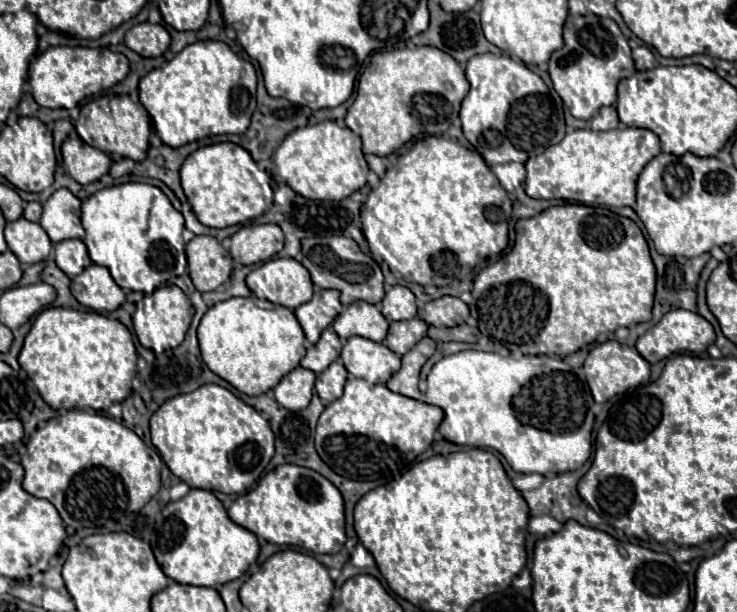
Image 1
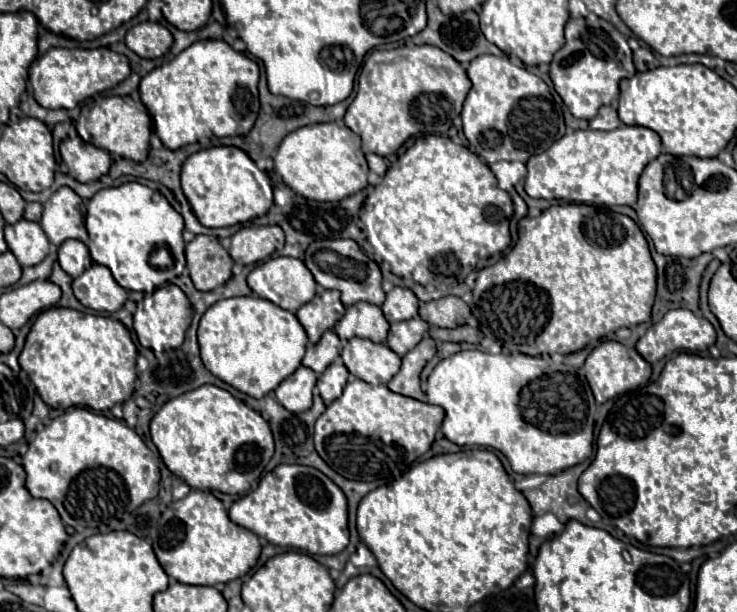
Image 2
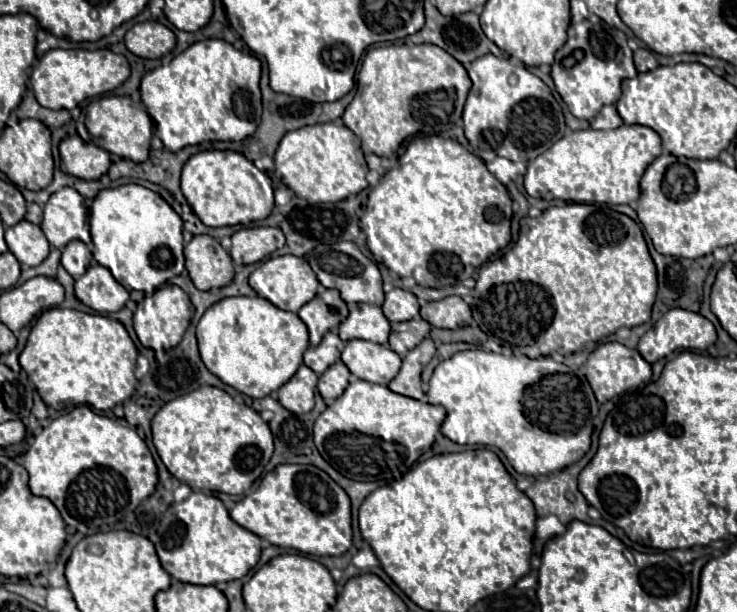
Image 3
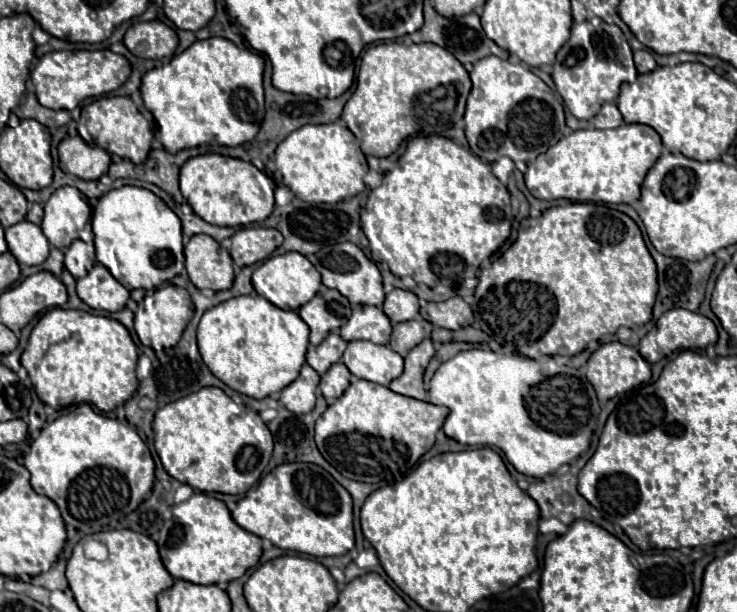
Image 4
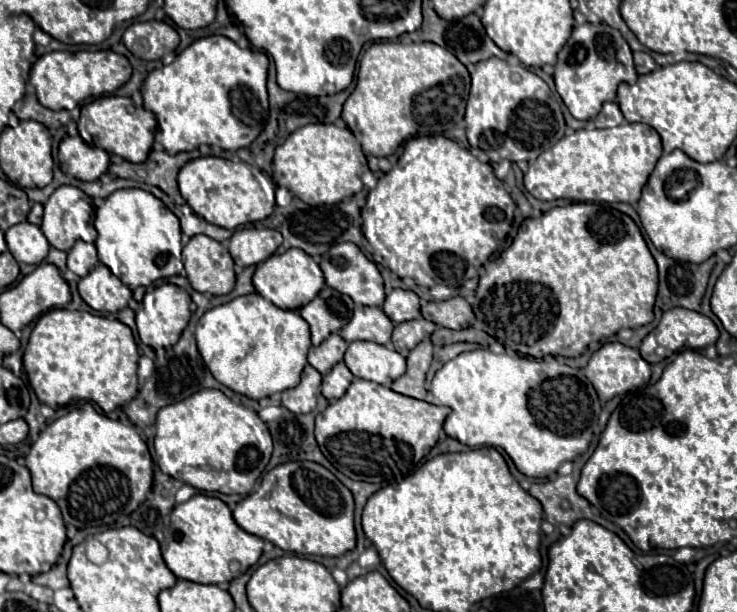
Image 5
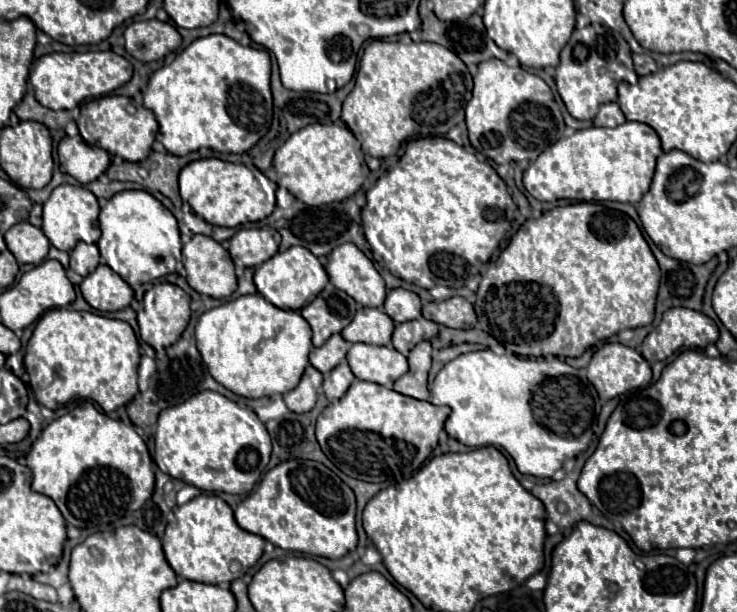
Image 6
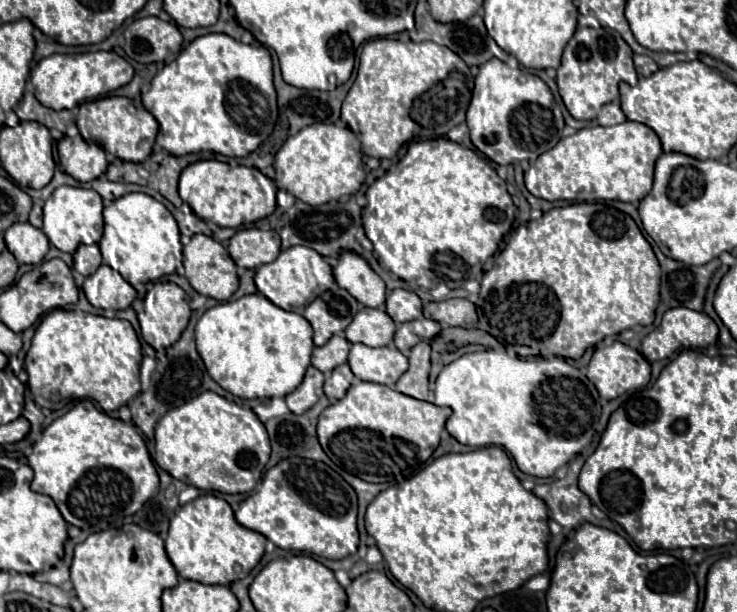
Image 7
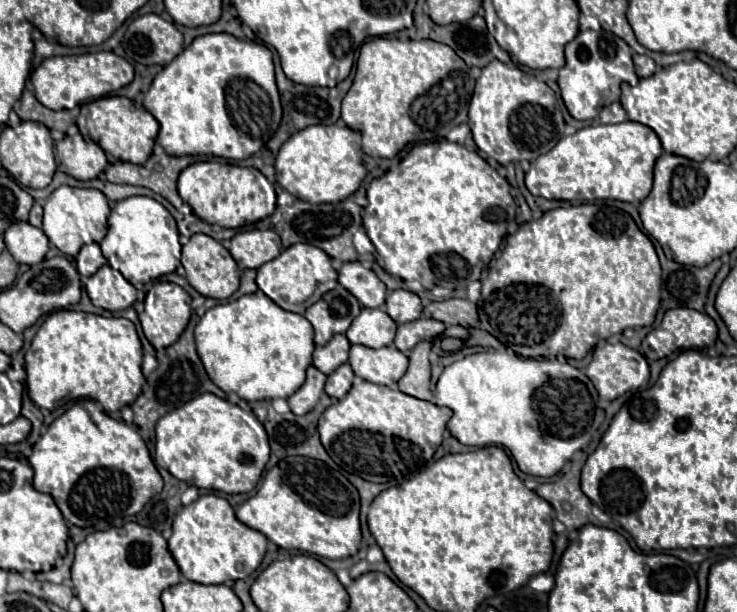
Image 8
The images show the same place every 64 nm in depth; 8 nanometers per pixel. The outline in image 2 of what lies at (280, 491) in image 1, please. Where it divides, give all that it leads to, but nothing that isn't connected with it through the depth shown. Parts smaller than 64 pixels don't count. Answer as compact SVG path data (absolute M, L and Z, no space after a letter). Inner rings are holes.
M280 464L272 472L266 472L256 490L238 498L228 510L230 520L242 528L252 530L256 536L266 538L276 546L290 546L308 554L338 554L348 546L348 506L344 492L320 470L298 464Z

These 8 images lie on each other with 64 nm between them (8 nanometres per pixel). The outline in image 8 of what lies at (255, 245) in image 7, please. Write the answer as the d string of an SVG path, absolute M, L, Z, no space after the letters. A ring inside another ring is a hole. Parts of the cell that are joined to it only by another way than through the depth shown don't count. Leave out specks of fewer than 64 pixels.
M242 230L234 234L230 254L242 270L260 268L280 254L280 236L274 230Z

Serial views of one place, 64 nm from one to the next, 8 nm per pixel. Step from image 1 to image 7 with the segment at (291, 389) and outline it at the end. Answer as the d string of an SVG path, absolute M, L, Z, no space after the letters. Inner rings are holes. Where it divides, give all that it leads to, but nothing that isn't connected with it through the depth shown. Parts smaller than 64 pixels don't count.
M310 366L306 370L306 376L304 376L302 384L294 392L290 392L286 396L288 408L294 414L302 414L302 412L310 410L316 404L316 400L318 400L318 394L322 390L322 384L324 384L324 374L320 370L316 370L314 366Z

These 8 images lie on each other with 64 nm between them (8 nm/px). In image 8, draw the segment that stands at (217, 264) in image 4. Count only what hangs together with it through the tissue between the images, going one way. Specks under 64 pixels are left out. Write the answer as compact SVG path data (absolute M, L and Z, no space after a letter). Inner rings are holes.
M194 234L186 246L182 246L182 266L186 270L186 280L202 296L226 300L238 290L238 266L230 252L206 234Z

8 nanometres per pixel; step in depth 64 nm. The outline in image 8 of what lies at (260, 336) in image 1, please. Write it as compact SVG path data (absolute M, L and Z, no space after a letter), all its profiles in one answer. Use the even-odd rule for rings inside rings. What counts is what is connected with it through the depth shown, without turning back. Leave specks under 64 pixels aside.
M262 292L240 296L238 300L230 300L206 310L196 324L194 336L198 356L202 358L210 380L214 380L214 384L218 384L218 388L222 388L226 394L236 394L244 400L288 398L304 384L306 368L312 364L314 330L310 328L310 322L300 314L282 310Z

